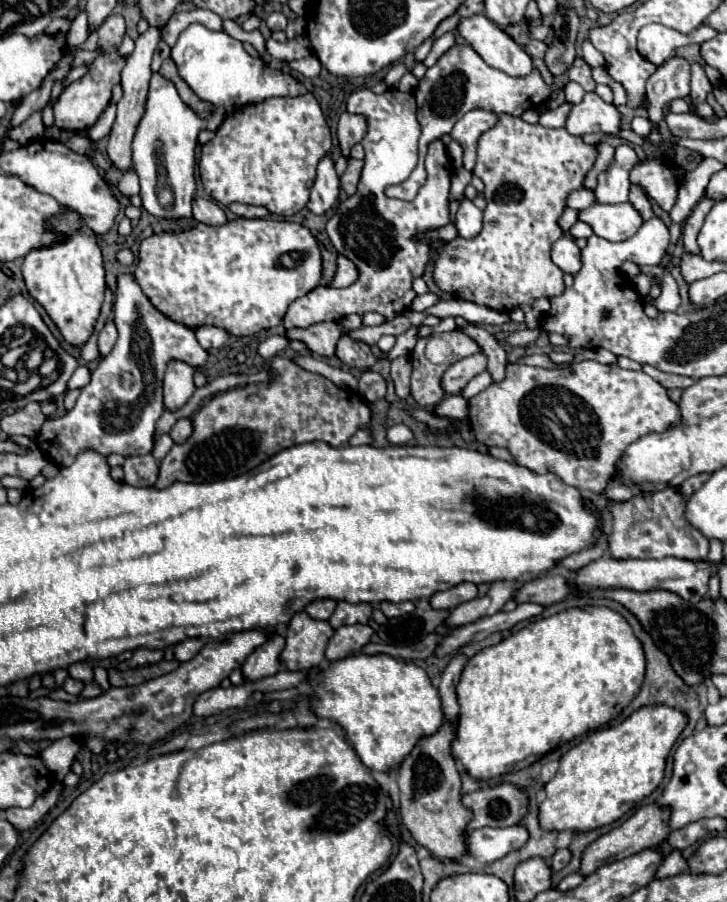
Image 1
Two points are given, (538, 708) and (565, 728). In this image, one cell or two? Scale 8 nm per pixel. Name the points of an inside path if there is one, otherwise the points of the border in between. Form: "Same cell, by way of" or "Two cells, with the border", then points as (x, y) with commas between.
Same cell, by way of (552, 718)

